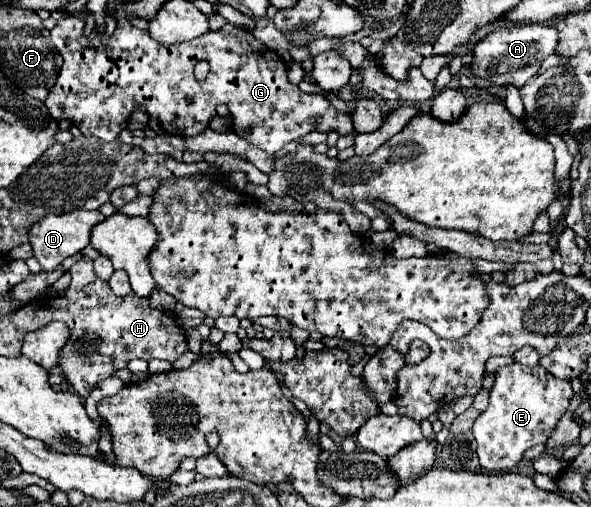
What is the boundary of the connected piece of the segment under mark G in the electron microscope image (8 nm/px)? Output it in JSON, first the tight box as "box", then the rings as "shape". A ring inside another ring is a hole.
{"box":[45,16,353,156],"shape":[[[65,16],[51,30],[53,44],[63,56],[63,68],[59,72],[55,86],[51,88],[51,92],[45,100],[45,106],[49,108],[51,118],[55,118],[55,120],[65,118],[65,120],[75,122],[75,126],[79,126],[79,130],[85,136],[113,140],[125,128],[129,114],[139,104],[145,106],[145,110],[161,122],[161,126],[167,134],[177,134],[177,136],[199,134],[201,130],[205,130],[209,126],[209,120],[215,116],[215,108],[219,104],[227,104],[229,112],[233,116],[233,130],[237,132],[237,136],[241,136],[247,142],[251,142],[253,146],[265,150],[269,156],[279,152],[285,144],[299,140],[301,136],[305,136],[313,130],[321,130],[321,132],[337,130],[339,134],[347,134],[353,130],[349,114],[337,112],[327,102],[327,98],[321,94],[301,92],[299,86],[295,86],[287,80],[285,64],[279,58],[271,60],[269,52],[265,52],[265,50],[251,50],[249,40],[255,40],[255,36],[249,30],[239,28],[231,22],[225,22],[225,26],[219,30],[207,30],[207,34],[201,34],[199,38],[191,40],[189,44],[163,46],[163,44],[155,42],[147,30],[135,28],[127,18],[117,18],[117,28],[109,36],[107,44],[97,46],[97,48],[81,46],[81,38],[85,34],[85,24],[87,24],[87,20],[81,16]],[[199,60],[205,60],[211,66],[205,82],[197,82],[193,76],[193,66]]]}

